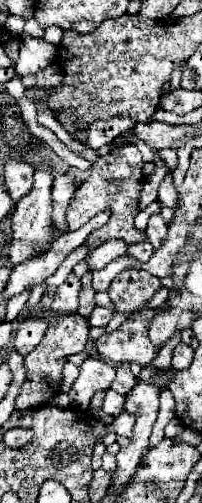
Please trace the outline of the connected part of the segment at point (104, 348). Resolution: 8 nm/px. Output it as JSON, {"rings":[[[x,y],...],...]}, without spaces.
{"rings":[[[140,311],[126,319],[116,331],[102,335],[96,341],[96,349],[102,359],[112,363],[136,361],[142,367],[150,365],[156,357],[156,347],[148,339],[148,323],[154,311]]]}

